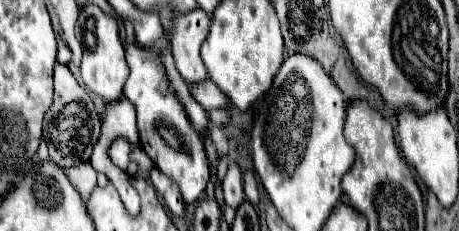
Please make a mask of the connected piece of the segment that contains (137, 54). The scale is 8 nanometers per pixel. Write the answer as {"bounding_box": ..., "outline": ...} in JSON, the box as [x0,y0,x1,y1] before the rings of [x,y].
{"bounding_box":[124,48,210,204],"outline":[[[128,48],[126,62],[130,68],[130,78],[124,86],[124,96],[134,104],[138,112],[140,148],[144,148],[144,152],[166,176],[178,182],[186,204],[194,204],[204,196],[206,184],[210,180],[210,168],[208,168],[202,140],[196,134],[196,130],[190,126],[178,98],[170,92],[160,58],[152,50]]]}

